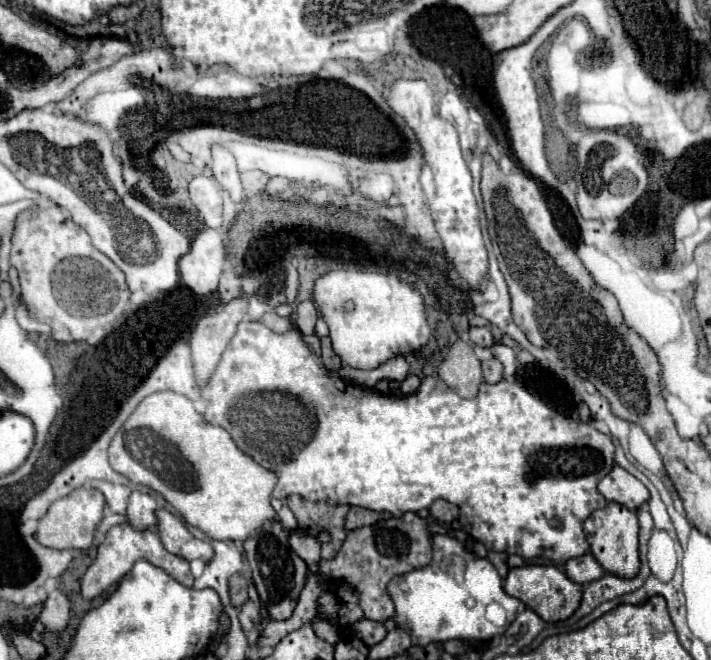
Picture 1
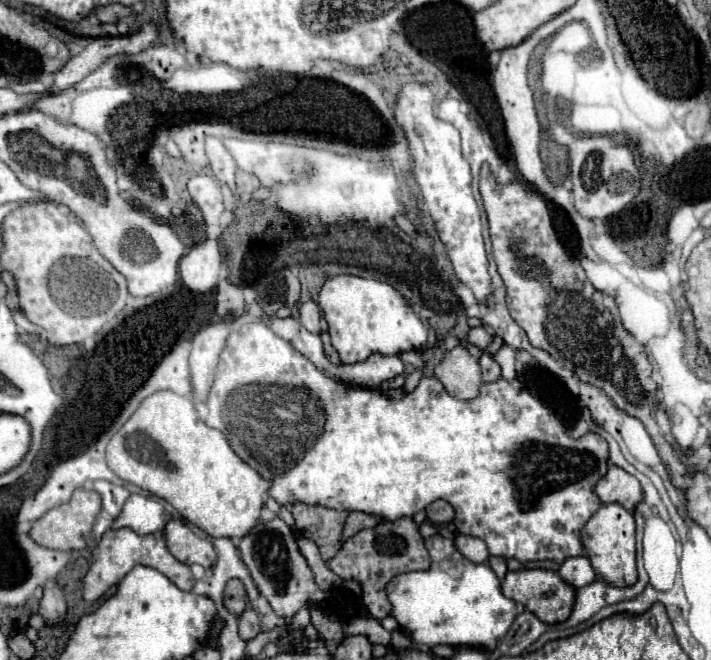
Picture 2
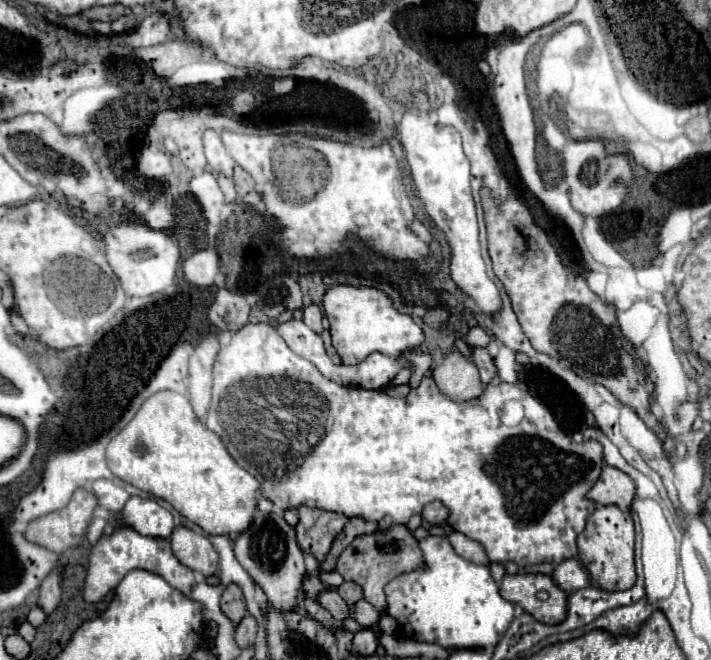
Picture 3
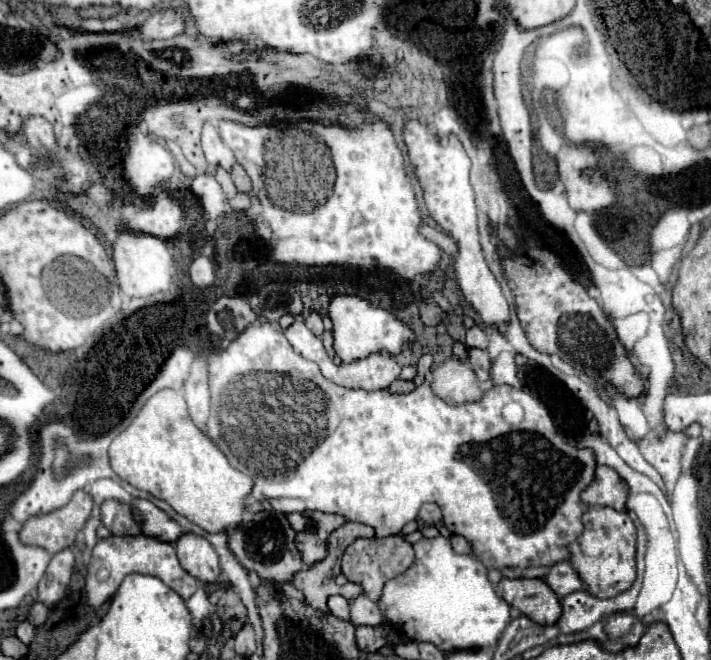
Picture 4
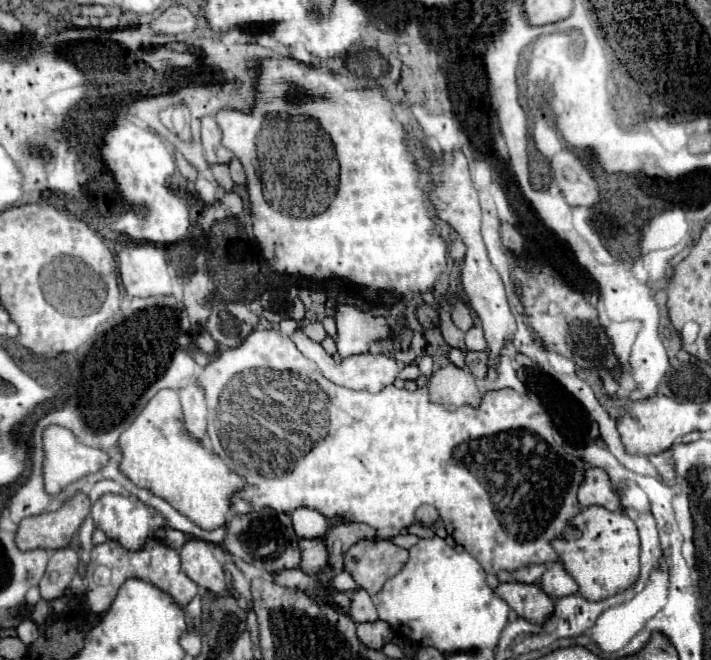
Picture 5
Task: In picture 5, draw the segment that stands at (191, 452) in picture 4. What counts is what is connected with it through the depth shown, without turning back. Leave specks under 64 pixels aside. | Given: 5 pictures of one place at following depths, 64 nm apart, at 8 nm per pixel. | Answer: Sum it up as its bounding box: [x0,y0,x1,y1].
[118,390,246,530]

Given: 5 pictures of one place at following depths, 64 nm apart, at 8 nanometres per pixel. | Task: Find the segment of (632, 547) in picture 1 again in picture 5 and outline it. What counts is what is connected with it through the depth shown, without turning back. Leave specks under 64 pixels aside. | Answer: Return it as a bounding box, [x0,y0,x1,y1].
[554,506,640,600]

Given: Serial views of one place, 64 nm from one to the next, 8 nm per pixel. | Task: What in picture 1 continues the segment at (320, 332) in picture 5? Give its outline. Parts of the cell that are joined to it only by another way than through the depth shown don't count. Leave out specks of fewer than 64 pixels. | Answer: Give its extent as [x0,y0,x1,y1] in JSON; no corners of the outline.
[296,300,318,334]

